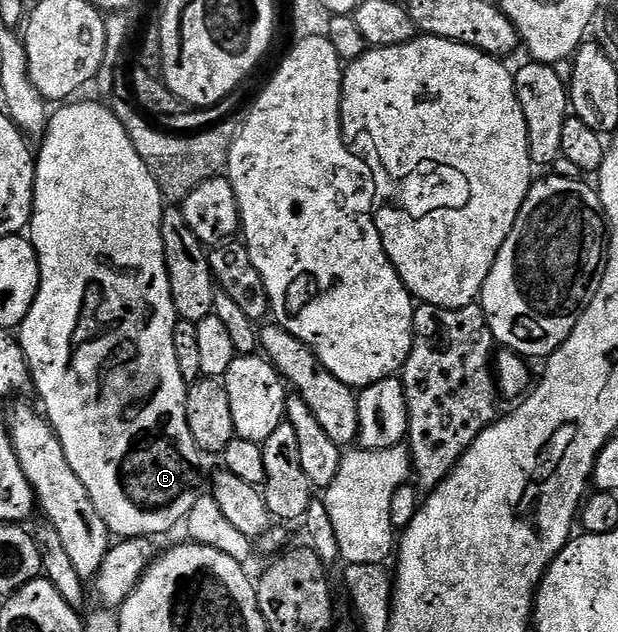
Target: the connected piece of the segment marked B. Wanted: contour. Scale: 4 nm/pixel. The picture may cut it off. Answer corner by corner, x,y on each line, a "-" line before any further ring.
69,101
58,111
49,116
49,126
45,128
45,136
39,140
35,151
37,172
35,173
35,189
33,190
33,216
29,218
27,238
33,244
39,261
39,289
27,317
19,328
19,342
25,359
29,363
29,374
32,386
37,386
37,395
41,398
40,406
53,431
63,445
63,453
67,453
67,462
75,469
75,477
83,481
83,489
91,493
91,501
95,501
95,509
99,509
99,517
107,521
110,536
121,539
144,539
165,535
173,526
184,524
185,519
195,509
195,501
203,494
201,487
201,462
203,456
195,445
195,437
191,437
191,429
187,425
187,393
189,388
183,381
183,373
179,373
179,360
175,358
175,325
177,310
171,297
171,285
167,277
167,265
163,253
163,237
161,236
161,213
163,196
151,169
139,157
127,129
115,117
112,106
101,103
77,103

